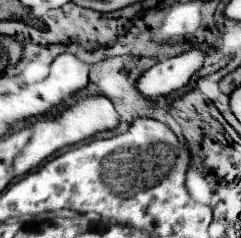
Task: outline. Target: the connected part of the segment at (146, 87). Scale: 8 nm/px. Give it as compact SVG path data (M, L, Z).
M197 49L171 59L163 59L135 81L135 89L145 101L155 103L157 99L167 97L177 89L185 87L191 75L197 69L201 69L203 61L205 61L205 55Z

